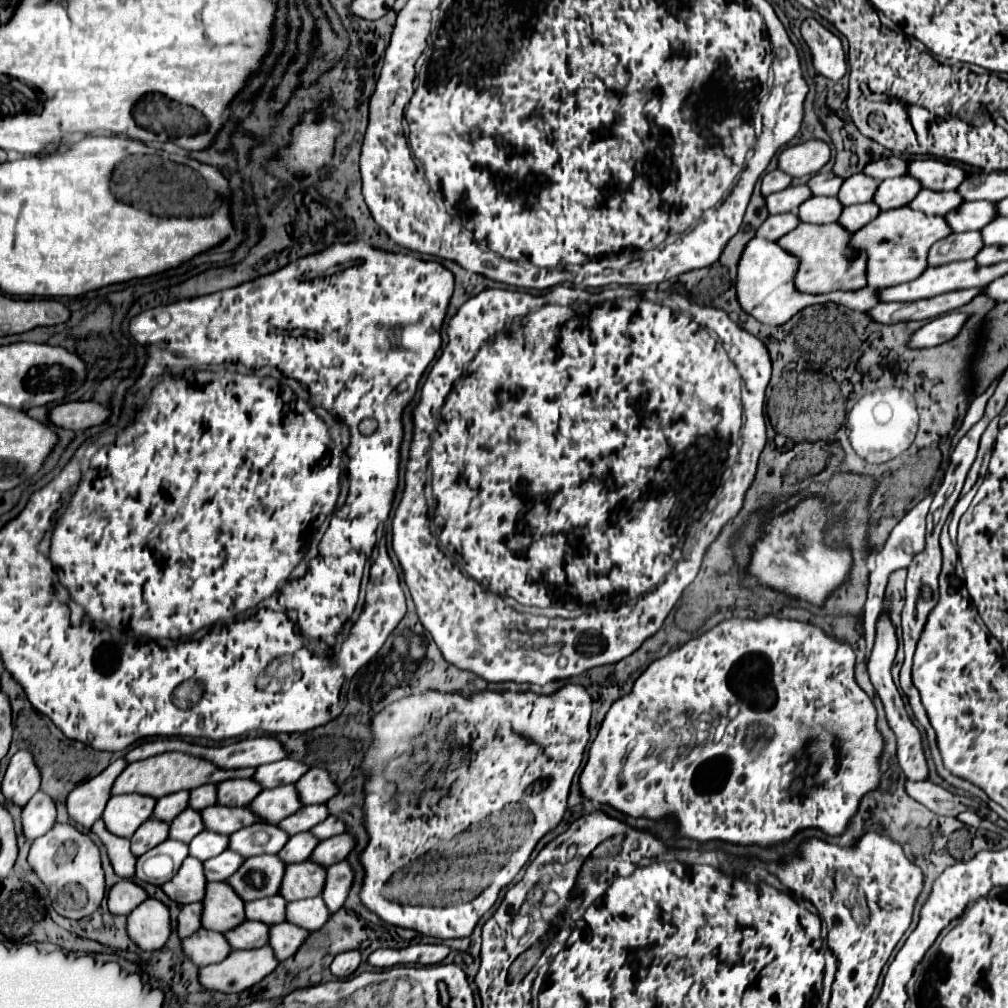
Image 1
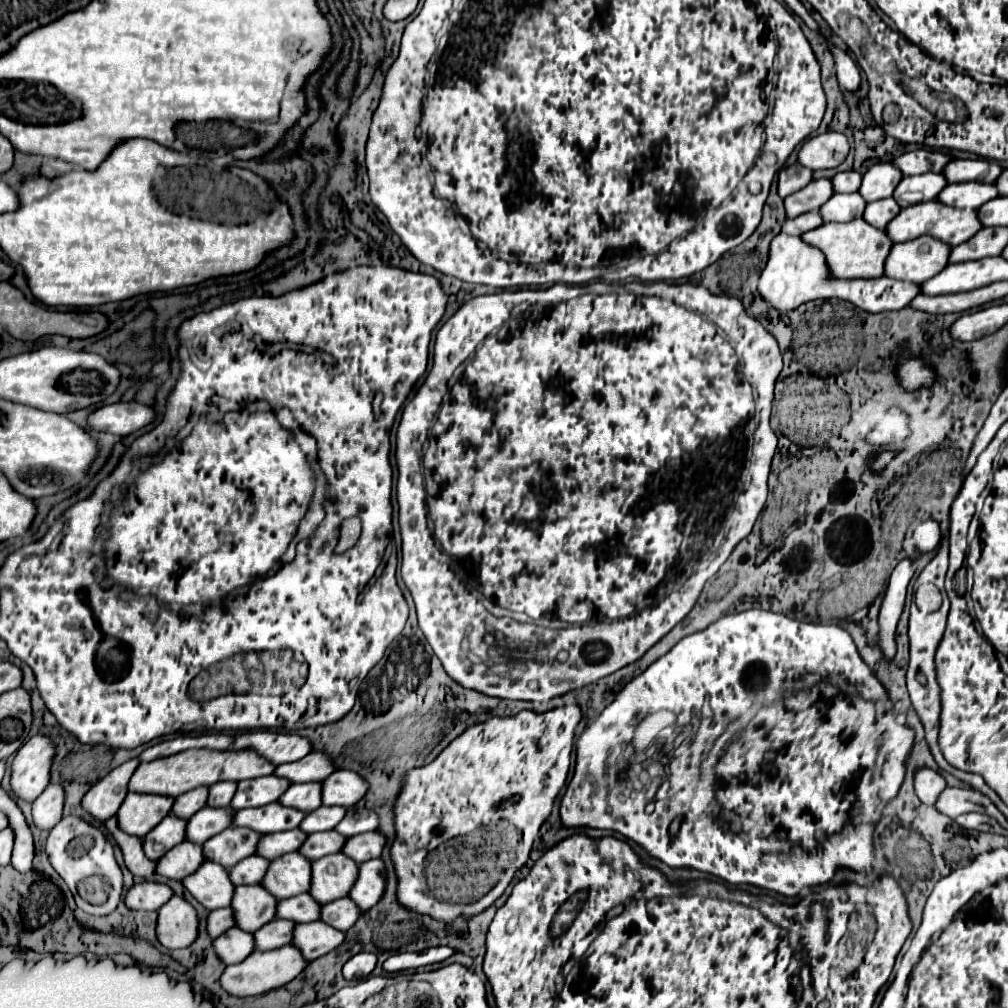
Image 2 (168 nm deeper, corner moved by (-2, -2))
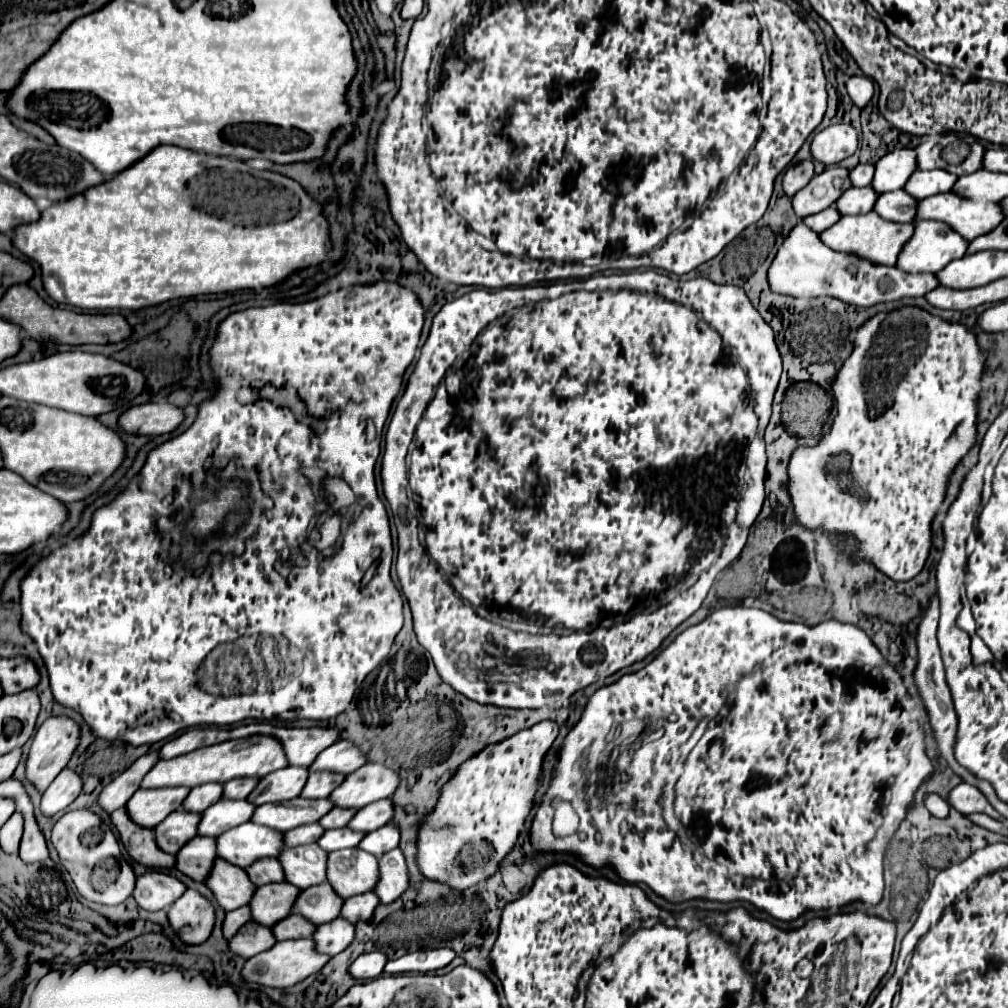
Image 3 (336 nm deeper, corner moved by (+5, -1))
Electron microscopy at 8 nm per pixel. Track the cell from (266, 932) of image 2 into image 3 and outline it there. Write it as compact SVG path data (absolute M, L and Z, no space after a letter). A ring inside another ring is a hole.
M293 913L289 917L285 917L283 921L279 921L277 925L273 925L273 933L277 937L277 941L285 941L285 939L303 939L303 937L311 937L315 933L317 925L313 925L309 919L299 917L299 913Z

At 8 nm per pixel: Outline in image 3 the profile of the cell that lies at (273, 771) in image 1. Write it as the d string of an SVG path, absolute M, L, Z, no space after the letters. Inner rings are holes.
M337 741L319 753L309 771L337 771L349 775L365 763L369 763L369 757L365 757L365 753L361 753L361 749L357 749L351 741Z

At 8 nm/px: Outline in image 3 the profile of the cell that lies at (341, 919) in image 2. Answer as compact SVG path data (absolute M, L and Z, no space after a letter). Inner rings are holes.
M361 893L357 897L345 899L343 909L341 909L341 917L351 923L367 921L367 919L371 919L377 905L379 905L379 897L375 893Z

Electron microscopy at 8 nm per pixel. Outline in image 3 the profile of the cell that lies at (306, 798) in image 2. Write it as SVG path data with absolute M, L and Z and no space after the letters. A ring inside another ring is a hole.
M313 771L309 775L309 781L307 781L301 797L325 799L325 797L329 797L329 793L333 793L333 789L337 789L337 785L341 785L341 781L345 781L345 775L341 775L341 773Z

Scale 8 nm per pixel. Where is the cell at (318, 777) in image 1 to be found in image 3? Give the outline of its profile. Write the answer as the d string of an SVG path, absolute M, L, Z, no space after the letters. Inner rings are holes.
M367 763L355 773L347 775L343 785L339 785L329 799L339 807L361 809L373 801L393 795L399 783L401 777L397 777L395 769L381 763Z

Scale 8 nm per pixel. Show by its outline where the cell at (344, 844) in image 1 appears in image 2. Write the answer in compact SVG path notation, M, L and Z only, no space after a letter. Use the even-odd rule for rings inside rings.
M380 832L356 834L356 836L350 836L344 842L342 854L348 854L348 858L352 858L358 864L362 864L366 860L380 858L380 852L384 848L384 842L386 842L386 838Z

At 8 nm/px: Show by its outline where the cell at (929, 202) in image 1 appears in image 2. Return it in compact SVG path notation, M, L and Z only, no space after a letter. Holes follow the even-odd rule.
M960 182L960 184L948 184L938 196L938 202L944 202L952 208L980 208L984 202L996 198L998 192L992 184L980 184L980 182Z

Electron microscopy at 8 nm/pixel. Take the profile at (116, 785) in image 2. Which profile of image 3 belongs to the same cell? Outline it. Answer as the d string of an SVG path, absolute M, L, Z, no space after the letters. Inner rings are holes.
M151 751L143 757L139 757L125 773L117 775L99 795L99 803L107 813L113 813L113 809L123 807L129 797L133 797L133 793L141 787L141 777L145 777L145 773L157 765L159 761L159 751Z

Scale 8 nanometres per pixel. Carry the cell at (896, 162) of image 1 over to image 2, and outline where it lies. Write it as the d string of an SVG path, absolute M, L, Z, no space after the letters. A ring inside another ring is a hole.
M930 148L912 150L912 152L906 152L906 154L892 160L892 164L904 176L924 174L924 172L942 172L946 162L950 162L950 156L942 154L940 150L930 150Z

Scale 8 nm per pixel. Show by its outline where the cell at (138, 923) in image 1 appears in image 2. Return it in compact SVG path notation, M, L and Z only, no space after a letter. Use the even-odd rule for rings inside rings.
M172 896L160 910L156 922L156 938L168 948L186 948L198 934L196 910L178 896Z

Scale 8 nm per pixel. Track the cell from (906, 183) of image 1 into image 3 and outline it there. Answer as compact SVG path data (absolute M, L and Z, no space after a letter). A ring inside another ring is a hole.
M931 169L931 171L915 171L905 185L905 191L911 193L915 199L925 199L931 195L947 193L953 189L959 177L945 169Z

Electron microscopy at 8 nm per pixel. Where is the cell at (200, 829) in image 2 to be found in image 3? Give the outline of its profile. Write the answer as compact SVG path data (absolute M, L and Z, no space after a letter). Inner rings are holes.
M221 799L215 805L211 805L207 811L203 811L199 823L199 835L219 837L229 829L251 821L253 809L257 809L257 805L253 805L251 801Z

